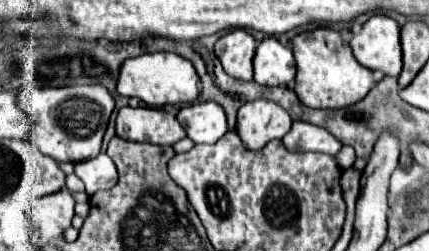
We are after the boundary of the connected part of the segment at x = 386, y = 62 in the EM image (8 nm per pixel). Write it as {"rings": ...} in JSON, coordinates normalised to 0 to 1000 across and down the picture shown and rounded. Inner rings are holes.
{"rings":[[[867,64],[816,159],[816,191],[858,279],[886,279],[895,303],[928,303],[937,279],[932,104],[904,64]]]}

